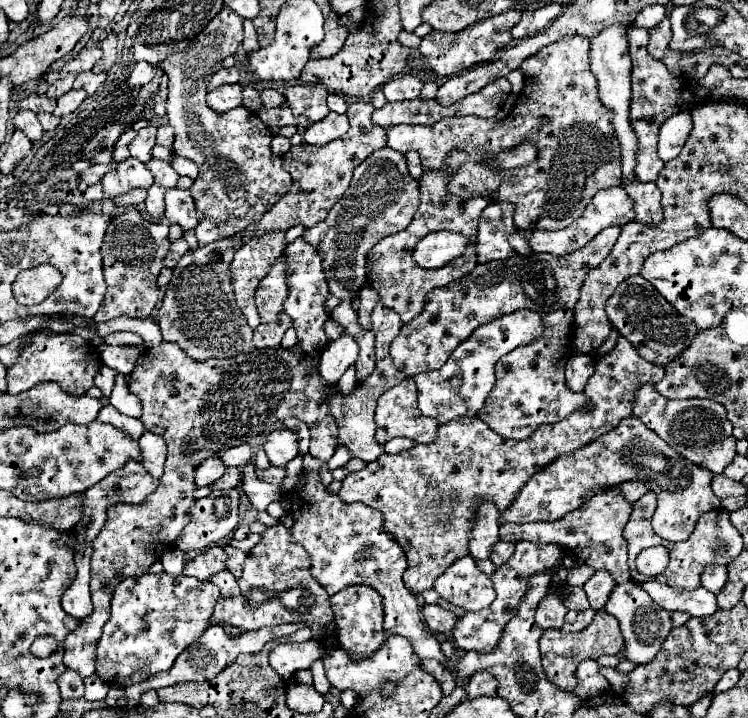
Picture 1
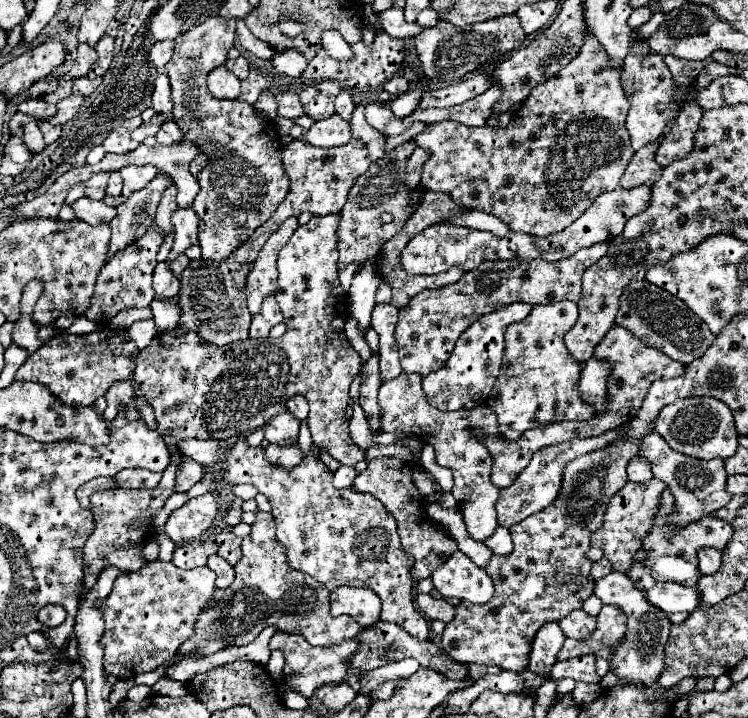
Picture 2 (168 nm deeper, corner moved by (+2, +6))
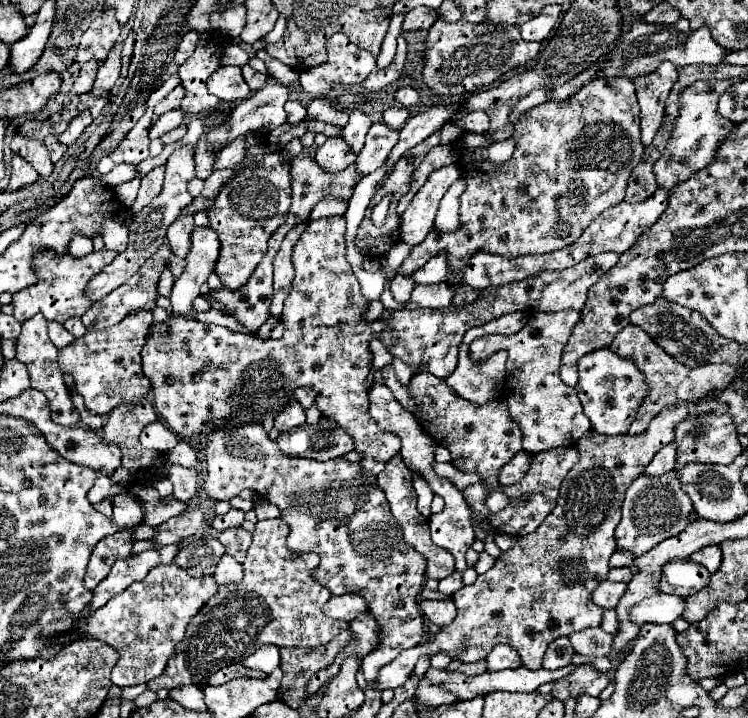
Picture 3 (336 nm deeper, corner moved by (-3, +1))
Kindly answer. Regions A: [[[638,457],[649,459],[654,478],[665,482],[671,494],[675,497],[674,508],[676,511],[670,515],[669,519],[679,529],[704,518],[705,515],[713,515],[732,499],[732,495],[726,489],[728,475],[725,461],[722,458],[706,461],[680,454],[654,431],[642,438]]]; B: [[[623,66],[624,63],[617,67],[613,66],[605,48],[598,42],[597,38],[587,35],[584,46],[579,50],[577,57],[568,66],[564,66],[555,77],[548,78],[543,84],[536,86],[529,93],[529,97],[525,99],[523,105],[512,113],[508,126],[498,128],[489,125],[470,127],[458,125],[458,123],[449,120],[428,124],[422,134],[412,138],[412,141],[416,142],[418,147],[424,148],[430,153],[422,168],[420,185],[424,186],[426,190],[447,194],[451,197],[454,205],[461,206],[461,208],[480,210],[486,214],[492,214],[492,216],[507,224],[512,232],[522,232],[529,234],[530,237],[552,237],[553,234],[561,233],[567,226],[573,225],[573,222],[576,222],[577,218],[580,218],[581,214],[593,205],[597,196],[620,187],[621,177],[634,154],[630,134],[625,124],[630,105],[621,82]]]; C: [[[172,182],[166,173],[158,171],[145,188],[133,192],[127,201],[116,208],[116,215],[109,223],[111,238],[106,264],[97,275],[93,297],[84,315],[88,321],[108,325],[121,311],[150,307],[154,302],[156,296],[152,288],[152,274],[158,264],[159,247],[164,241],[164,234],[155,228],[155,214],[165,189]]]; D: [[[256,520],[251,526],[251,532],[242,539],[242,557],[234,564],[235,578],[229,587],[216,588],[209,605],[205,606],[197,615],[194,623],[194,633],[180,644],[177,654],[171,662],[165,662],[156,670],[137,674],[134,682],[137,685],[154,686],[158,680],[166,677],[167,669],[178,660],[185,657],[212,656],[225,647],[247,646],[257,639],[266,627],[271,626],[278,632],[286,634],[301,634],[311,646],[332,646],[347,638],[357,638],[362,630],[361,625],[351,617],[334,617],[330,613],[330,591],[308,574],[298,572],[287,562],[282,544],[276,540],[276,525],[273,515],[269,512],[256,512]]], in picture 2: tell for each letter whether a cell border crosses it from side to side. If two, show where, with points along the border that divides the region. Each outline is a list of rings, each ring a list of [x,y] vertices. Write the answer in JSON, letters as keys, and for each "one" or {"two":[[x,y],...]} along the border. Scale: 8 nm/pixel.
{"A":"one","B":"one","C":{"two":[[154,228],[152,227],[134,244],[121,249],[106,263]]},"D":"one"}

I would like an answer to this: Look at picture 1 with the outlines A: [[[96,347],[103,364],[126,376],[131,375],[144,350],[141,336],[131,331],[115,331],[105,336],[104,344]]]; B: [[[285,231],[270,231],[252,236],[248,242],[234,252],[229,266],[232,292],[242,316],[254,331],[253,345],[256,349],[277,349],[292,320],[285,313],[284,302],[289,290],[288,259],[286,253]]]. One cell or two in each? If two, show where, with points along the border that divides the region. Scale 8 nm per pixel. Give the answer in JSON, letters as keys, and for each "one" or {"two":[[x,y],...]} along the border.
{"A":{"two":[[104,343],[123,345],[142,345]]},"B":{"two":[[283,253],[270,264],[254,290],[254,303],[259,317],[259,323],[254,331]]}}

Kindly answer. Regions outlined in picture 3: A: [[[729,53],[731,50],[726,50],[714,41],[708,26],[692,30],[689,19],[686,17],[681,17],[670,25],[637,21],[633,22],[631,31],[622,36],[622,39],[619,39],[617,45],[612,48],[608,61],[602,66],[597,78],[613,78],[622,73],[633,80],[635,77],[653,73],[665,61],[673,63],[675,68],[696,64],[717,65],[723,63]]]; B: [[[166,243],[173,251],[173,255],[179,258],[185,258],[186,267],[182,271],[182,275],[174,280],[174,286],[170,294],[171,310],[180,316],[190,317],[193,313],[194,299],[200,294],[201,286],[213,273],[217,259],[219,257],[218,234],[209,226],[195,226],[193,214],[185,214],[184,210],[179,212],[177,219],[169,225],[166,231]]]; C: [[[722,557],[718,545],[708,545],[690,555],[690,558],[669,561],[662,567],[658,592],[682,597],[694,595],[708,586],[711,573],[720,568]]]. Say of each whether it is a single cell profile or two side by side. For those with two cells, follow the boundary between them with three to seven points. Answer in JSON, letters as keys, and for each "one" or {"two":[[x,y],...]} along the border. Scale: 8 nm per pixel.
{"A":"one","B":{"two":[[194,225],[189,237],[189,250],[185,258]]},"C":{"two":[[689,559],[699,562],[710,574]]}}

